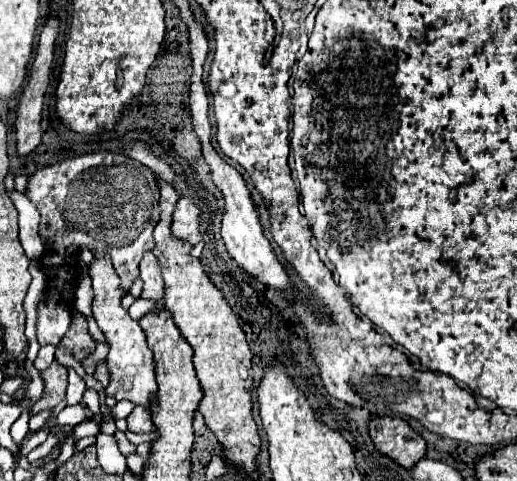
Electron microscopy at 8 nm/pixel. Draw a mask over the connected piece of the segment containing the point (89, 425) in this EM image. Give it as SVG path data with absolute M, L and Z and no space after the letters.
M90 420L76 425L74 431L67 434L67 436L58 443L58 447L61 448L68 437L81 439L87 436L97 436L101 431L101 423L102 422Z

